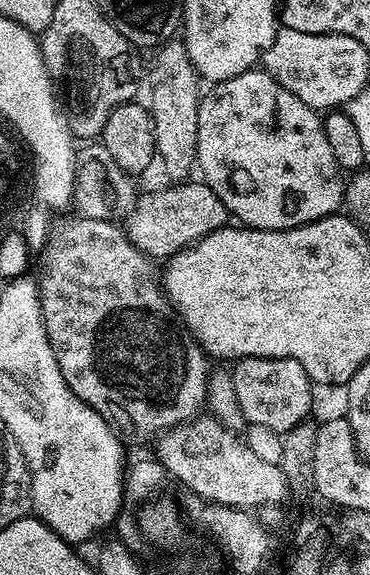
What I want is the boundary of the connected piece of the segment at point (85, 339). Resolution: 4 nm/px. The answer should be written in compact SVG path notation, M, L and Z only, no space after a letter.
M73 217L69 222L62 223L56 231L51 231L52 247L49 248L48 259L44 262L44 279L39 279L38 282L40 307L46 324L46 336L50 340L50 348L54 348L58 368L66 384L74 392L74 396L78 396L86 405L94 408L94 412L98 412L98 416L105 418L108 425L119 431L121 435L133 434L136 438L155 439L171 426L181 426L201 413L208 396L209 359L205 355L203 346L182 325L180 315L172 307L168 295L164 293L161 279L158 277L157 263L147 254L143 254L115 221Z

